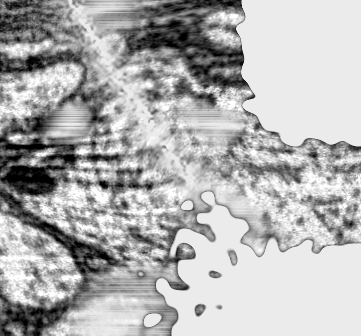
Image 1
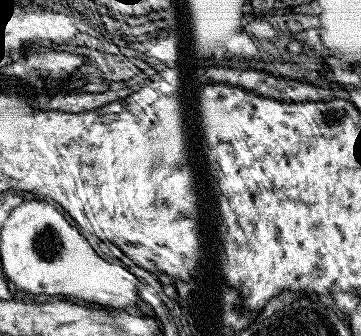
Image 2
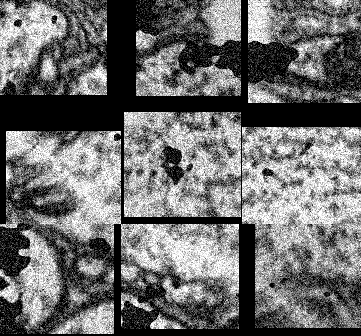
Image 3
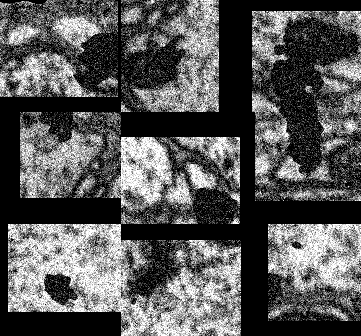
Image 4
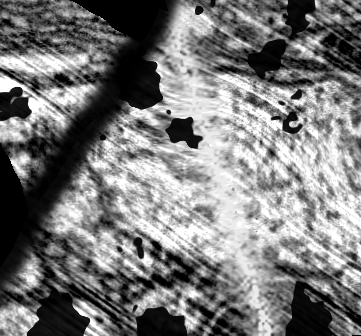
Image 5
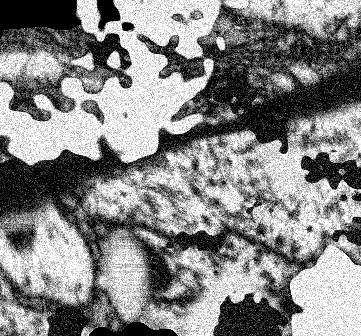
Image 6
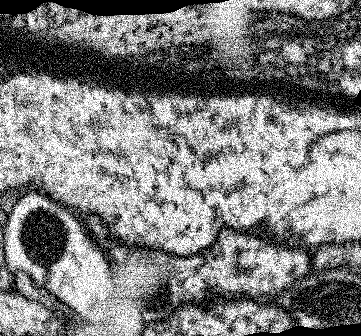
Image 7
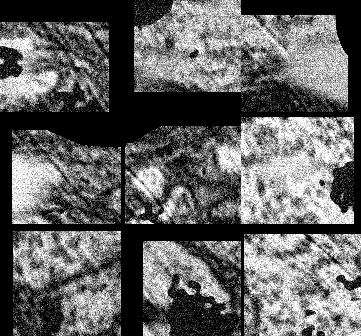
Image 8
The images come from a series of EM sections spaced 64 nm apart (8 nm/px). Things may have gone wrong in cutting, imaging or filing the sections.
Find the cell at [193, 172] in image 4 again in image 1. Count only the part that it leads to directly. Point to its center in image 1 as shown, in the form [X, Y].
[96, 262]

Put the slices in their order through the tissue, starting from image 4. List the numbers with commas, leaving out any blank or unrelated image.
4, 3, 1, 5, 8, 2, 6, 7

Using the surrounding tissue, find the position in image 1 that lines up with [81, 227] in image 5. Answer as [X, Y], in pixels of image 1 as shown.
[116, 245]

